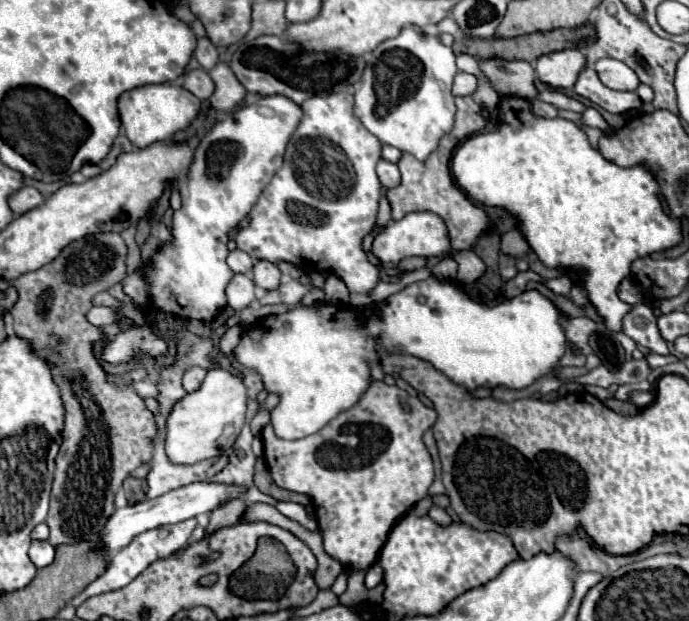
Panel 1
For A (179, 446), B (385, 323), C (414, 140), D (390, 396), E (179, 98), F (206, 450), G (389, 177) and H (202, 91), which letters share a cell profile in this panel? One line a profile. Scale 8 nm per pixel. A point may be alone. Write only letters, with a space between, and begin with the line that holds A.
A F
B
C
D
E
G
H

